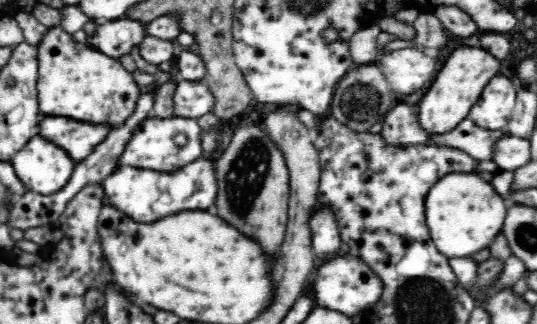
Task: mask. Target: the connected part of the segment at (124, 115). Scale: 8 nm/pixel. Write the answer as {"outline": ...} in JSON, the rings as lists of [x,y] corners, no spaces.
{"outline":[[[60,25],[48,27],[37,47],[40,64],[37,96],[42,113],[70,117],[88,124],[102,124],[108,126],[108,131],[124,125],[134,115],[141,87],[120,61],[91,49],[86,43],[76,43]]]}

